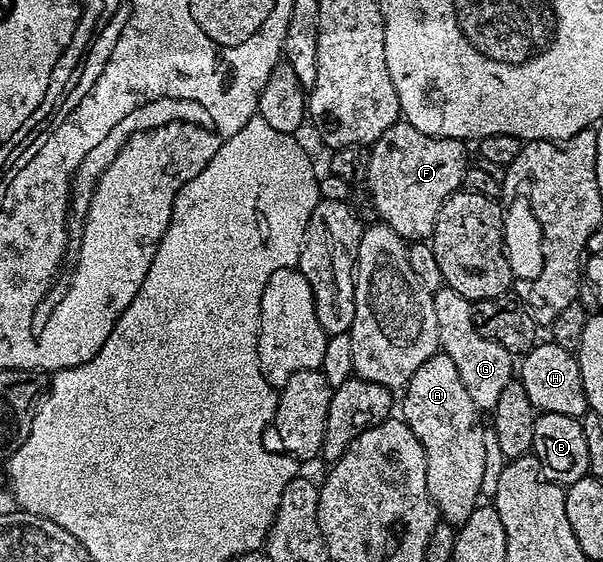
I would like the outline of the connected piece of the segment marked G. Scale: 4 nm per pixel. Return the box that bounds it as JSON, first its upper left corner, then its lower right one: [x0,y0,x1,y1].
[432,287,514,411]

